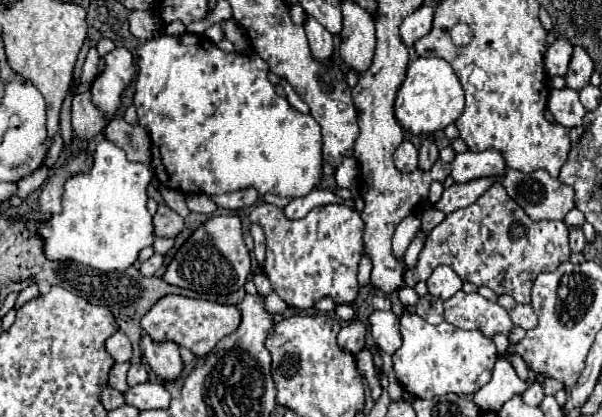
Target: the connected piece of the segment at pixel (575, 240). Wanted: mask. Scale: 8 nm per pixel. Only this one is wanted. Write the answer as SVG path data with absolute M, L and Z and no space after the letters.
M568 227L568 231L570 231L570 249L572 251L582 251L584 245L586 245L582 229L580 227Z

